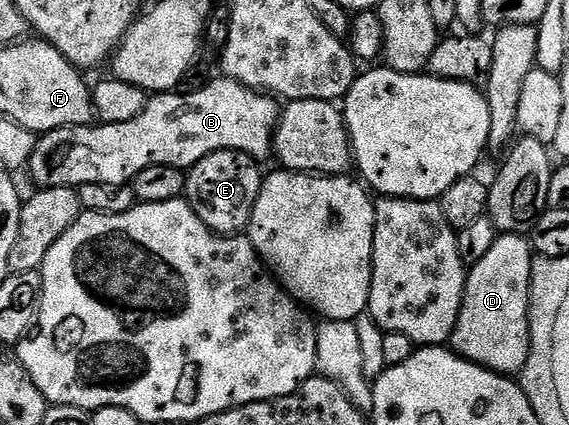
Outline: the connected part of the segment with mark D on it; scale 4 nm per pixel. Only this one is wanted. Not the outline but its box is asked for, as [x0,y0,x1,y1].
[450,233,532,376]

